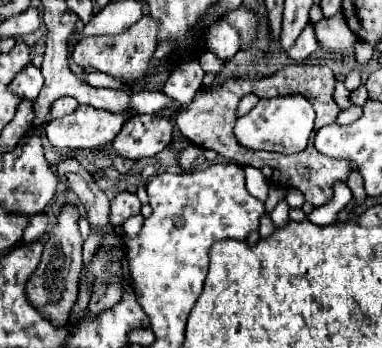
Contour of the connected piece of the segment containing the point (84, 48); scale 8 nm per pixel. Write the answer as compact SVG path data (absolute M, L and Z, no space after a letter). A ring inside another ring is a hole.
M144 16L138 24L134 24L134 28L130 28L130 32L122 32L122 36L84 38L82 42L76 44L72 58L78 66L92 66L98 72L114 76L122 84L132 84L134 80L140 80L148 74L148 64L150 64L150 58L156 50L156 42L158 42L156 32L158 32L156 20L150 16Z

